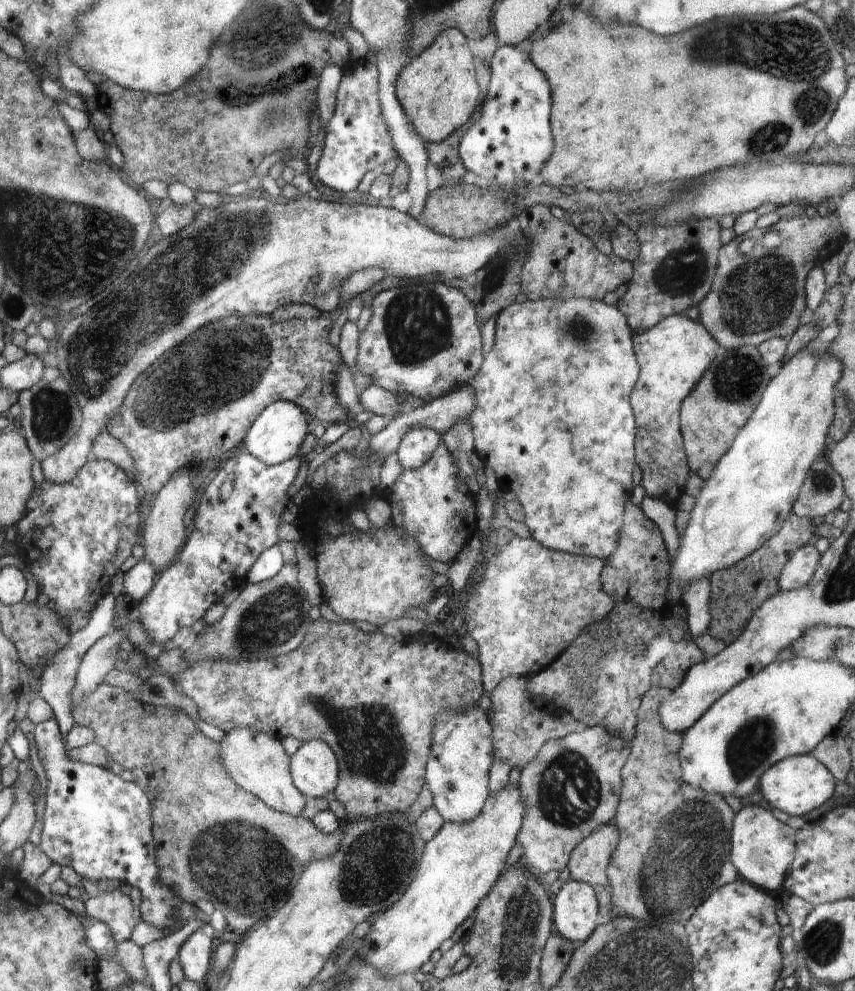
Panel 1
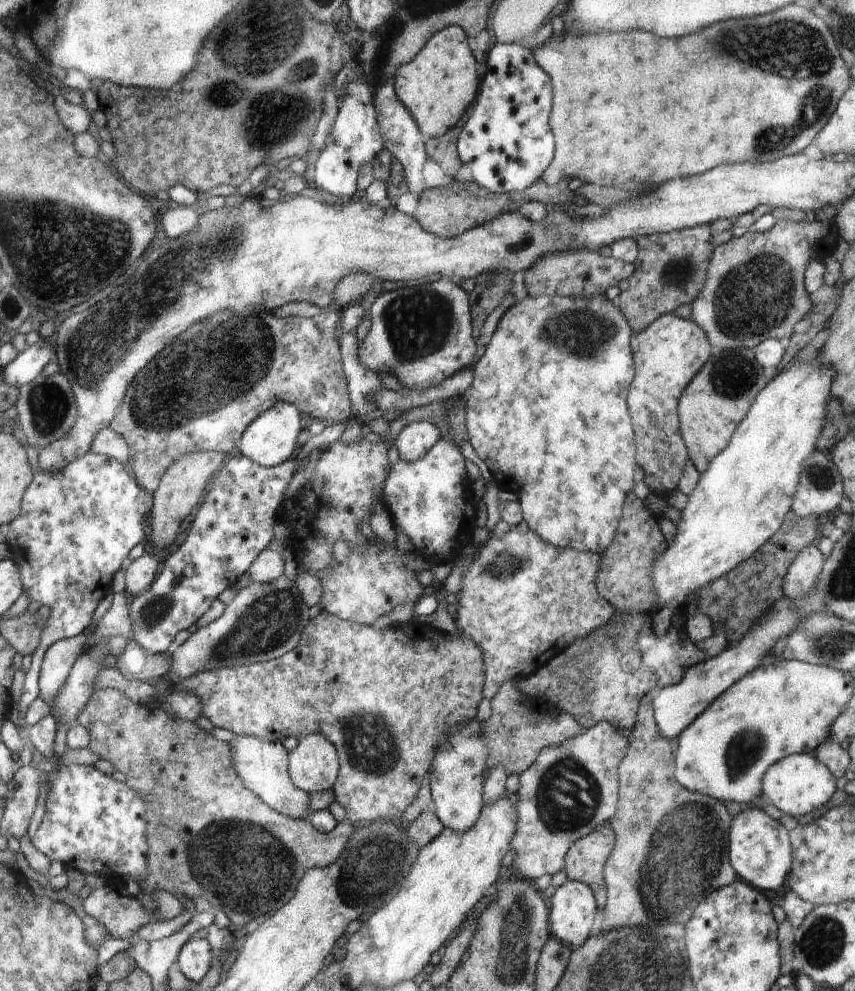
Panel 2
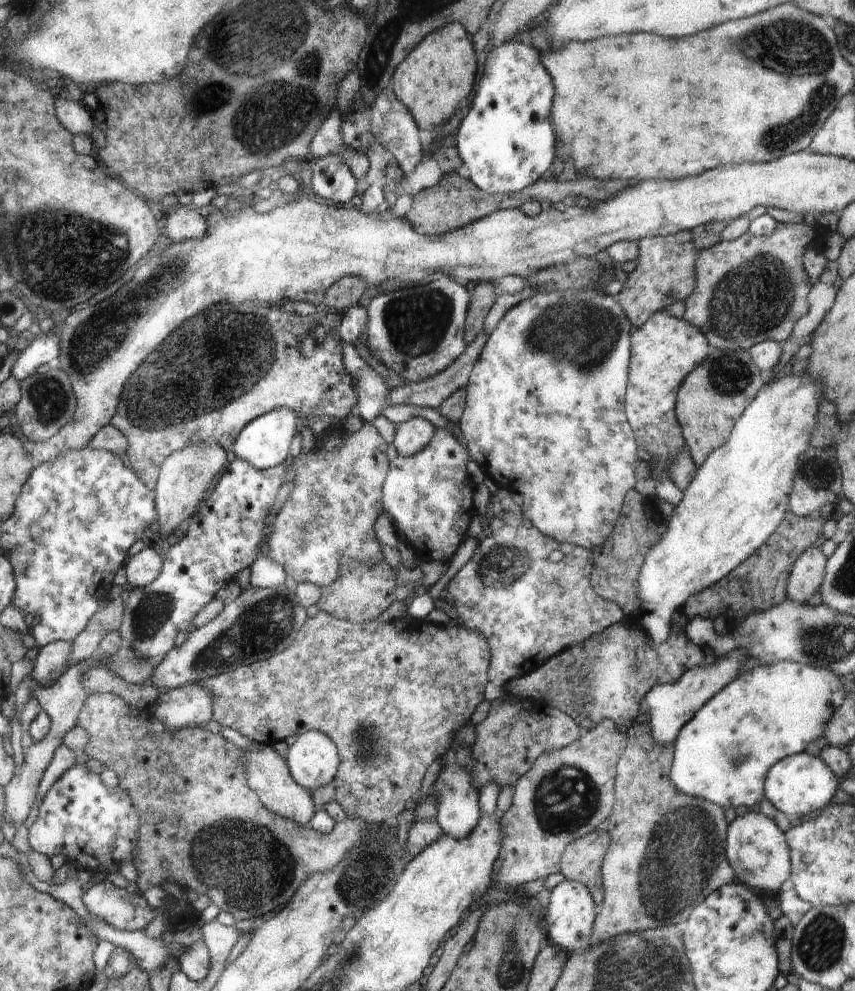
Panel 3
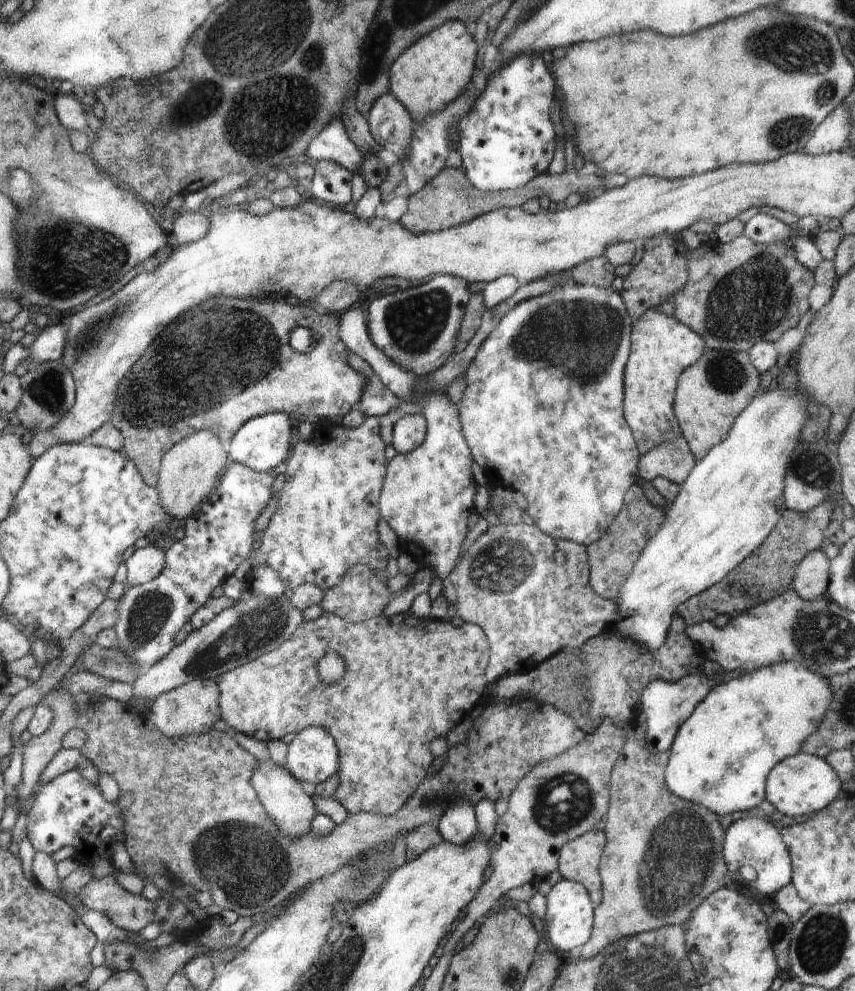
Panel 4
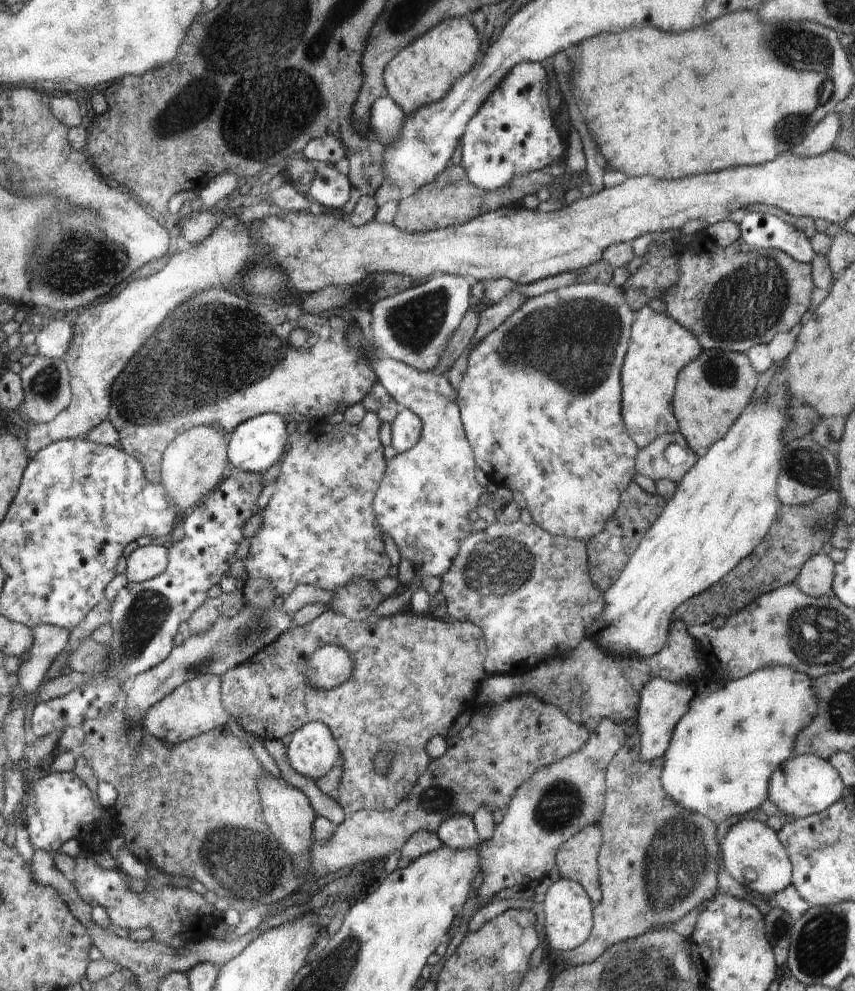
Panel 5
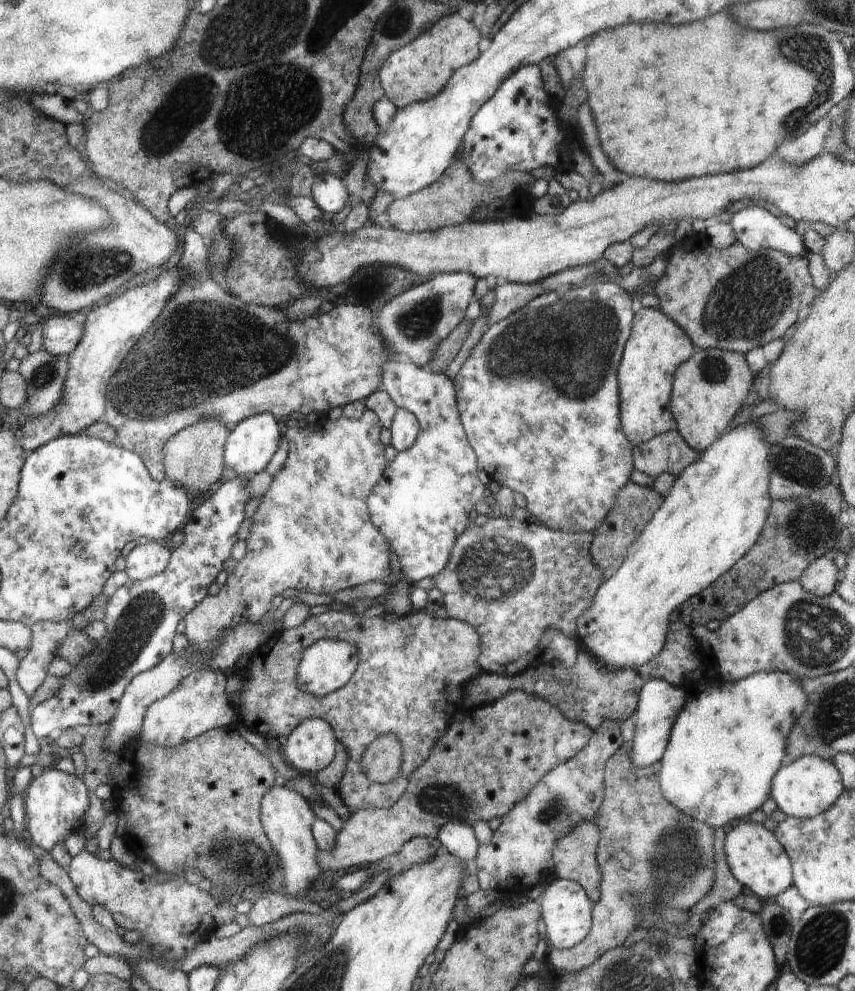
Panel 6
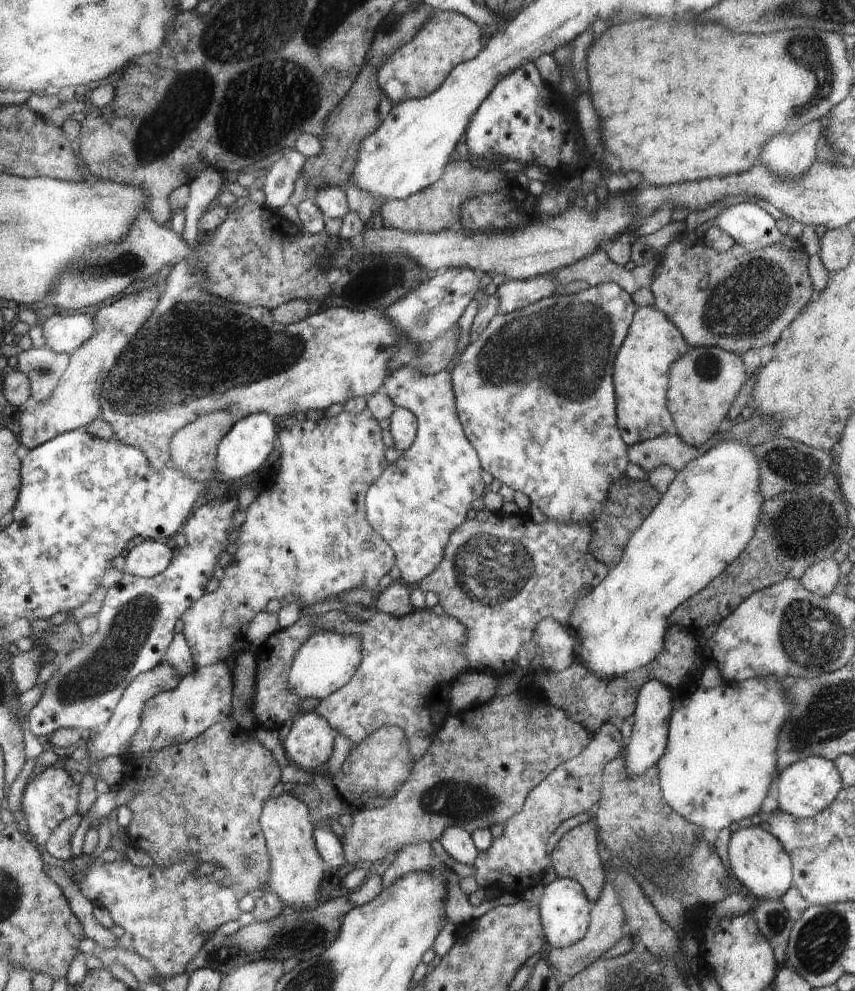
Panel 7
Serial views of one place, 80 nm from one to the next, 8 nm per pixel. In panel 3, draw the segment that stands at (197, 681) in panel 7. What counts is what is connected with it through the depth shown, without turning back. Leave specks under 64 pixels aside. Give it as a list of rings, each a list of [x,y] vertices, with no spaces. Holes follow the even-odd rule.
[[[197,682],[186,683],[159,693],[151,710],[167,729],[204,728],[204,724],[211,720],[212,703],[211,694],[205,688]]]

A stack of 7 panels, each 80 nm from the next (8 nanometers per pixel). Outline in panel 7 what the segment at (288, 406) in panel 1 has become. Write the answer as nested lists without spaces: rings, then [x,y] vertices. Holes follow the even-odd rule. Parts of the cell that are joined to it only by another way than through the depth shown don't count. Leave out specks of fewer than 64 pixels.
[[[252,413],[248,417],[240,418],[218,446],[219,478],[217,480],[226,481],[229,484],[244,480],[244,476],[248,477],[248,474],[252,474],[270,456],[270,452],[274,450],[274,440],[276,440],[276,426],[268,414]]]

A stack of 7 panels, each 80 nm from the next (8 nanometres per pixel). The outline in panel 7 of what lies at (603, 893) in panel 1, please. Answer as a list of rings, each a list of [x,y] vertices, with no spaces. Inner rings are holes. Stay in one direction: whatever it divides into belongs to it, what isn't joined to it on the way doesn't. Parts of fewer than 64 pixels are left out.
[[[590,821],[581,823],[562,837],[555,846],[553,861],[558,877],[581,883],[590,902],[598,900],[607,876],[604,876],[598,856],[596,830]]]

